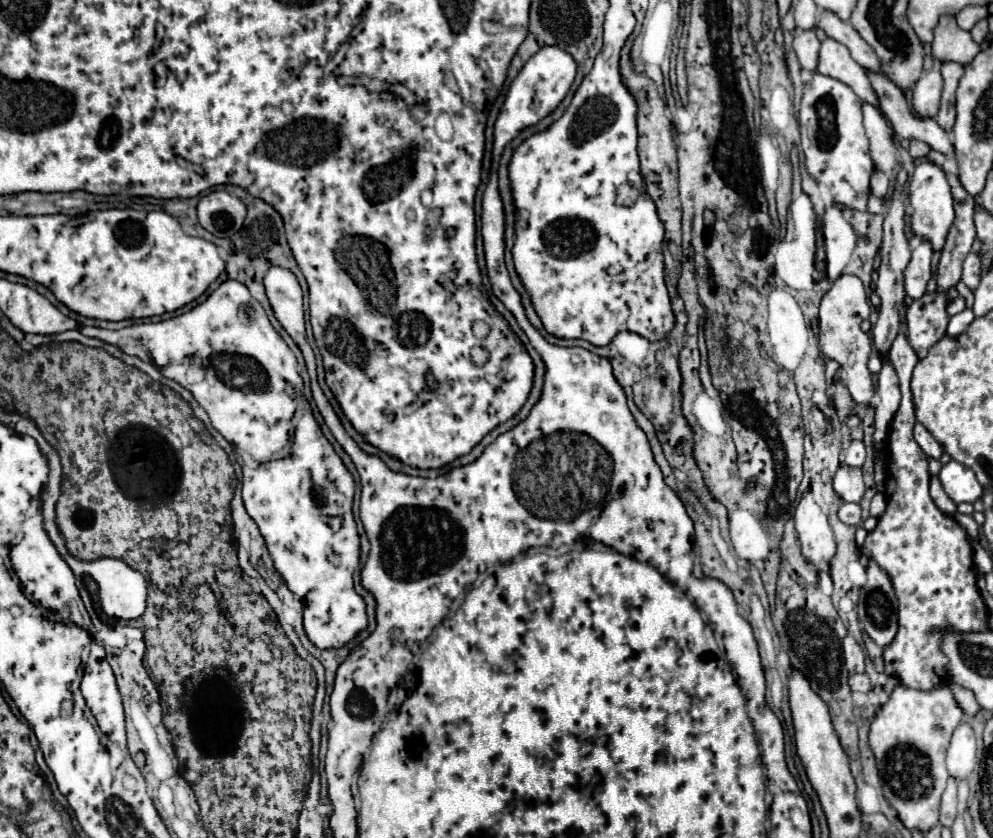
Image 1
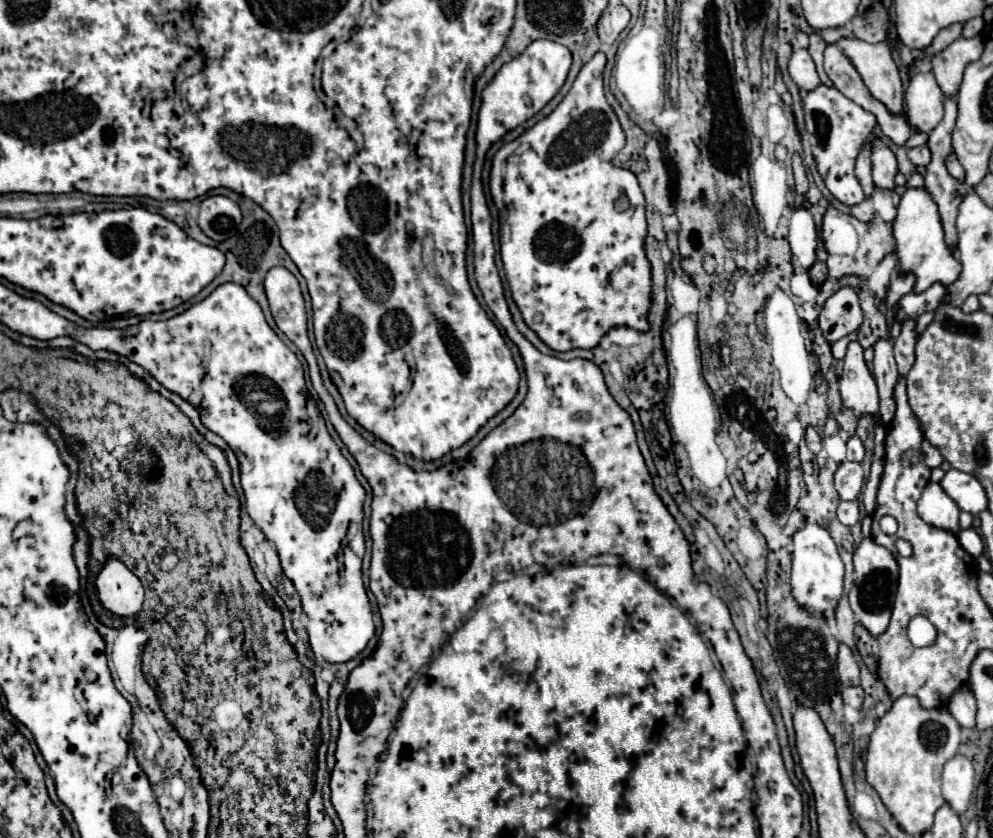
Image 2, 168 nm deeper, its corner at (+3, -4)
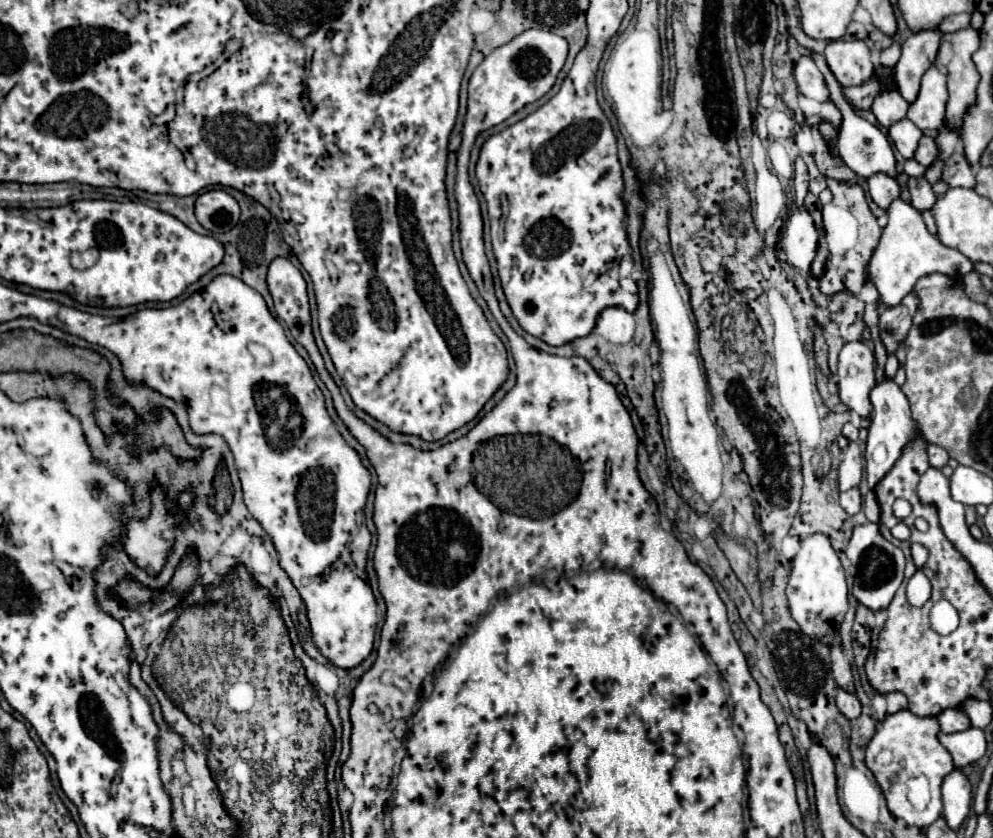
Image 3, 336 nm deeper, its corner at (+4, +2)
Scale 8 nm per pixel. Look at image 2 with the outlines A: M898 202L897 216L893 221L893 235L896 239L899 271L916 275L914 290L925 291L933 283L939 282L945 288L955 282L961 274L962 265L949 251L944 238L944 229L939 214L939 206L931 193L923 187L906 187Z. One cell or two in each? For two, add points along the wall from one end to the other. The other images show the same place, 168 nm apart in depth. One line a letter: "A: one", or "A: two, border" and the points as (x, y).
A: one

